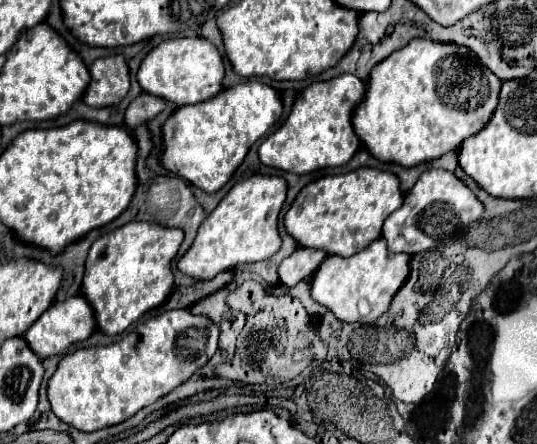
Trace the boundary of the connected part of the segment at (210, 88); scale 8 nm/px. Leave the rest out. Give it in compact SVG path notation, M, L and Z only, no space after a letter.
M169 38L157 44L141 62L137 72L137 82L143 92L165 98L175 106L199 104L221 92L223 80L223 60L219 50L205 38Z

